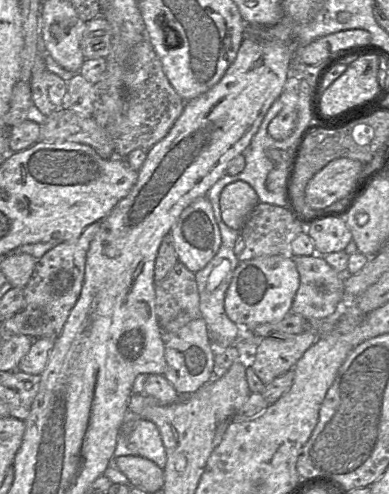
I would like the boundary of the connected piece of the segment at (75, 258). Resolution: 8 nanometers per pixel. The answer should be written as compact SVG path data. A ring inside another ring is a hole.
M101 220L90 224L76 240L58 244L37 260L34 271L24 287L24 298L25 307L37 308L44 313L43 337L57 338L62 332L81 293L87 252L100 224Z

